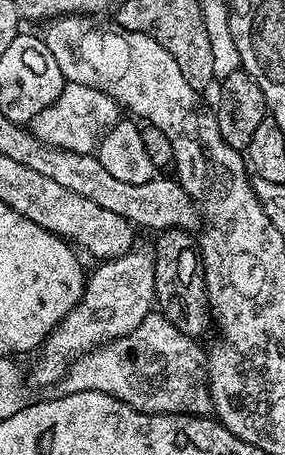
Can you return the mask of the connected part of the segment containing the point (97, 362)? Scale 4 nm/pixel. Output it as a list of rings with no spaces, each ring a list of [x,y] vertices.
[[[151,313],[129,335],[122,339],[112,339],[109,343],[98,345],[94,351],[78,355],[68,364],[63,376],[64,390],[98,391],[107,393],[137,411],[145,411],[149,415],[200,415],[208,416],[213,410],[211,393],[209,392],[209,372],[207,355],[196,338],[185,335],[166,315]]]

